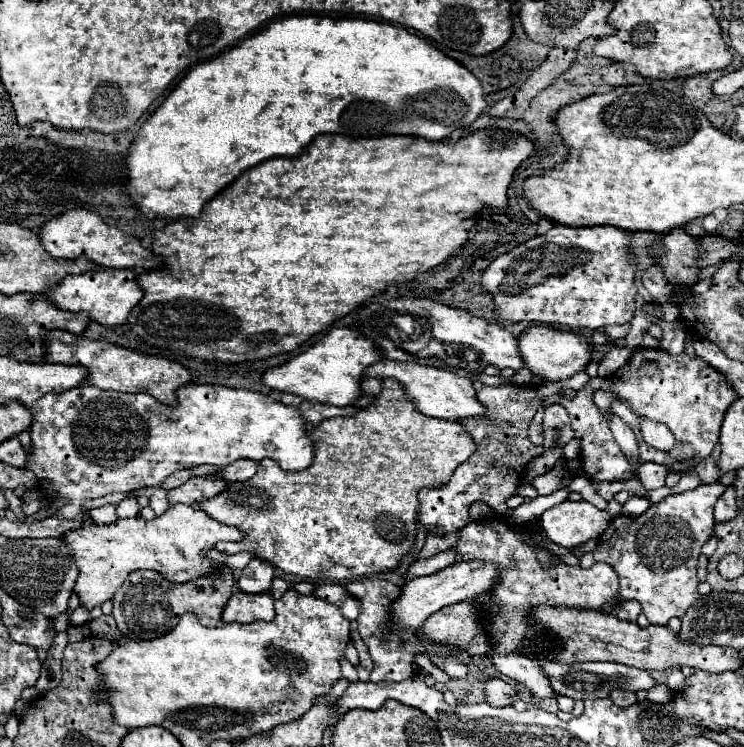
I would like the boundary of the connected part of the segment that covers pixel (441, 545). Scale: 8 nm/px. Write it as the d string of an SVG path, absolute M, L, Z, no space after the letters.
M453 532L445 538L440 538L429 534L426 538L426 543L419 553L419 559L426 559L428 557L432 557L446 549L450 549L450 547L454 547L460 537L460 532Z

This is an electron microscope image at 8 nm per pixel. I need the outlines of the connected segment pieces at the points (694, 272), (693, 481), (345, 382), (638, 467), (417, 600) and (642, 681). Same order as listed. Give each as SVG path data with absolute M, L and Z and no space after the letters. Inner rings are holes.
M678 227L666 235L662 235L660 245L666 249L666 255L658 261L666 269L666 277L670 283L682 285L682 287L692 287L698 283L698 239L688 235L684 227Z
M684 473L678 481L678 485L672 487L672 493L682 493L682 491L690 491L690 489L696 489L698 485L702 485L700 477L696 473Z
M340 327L328 331L316 345L312 345L308 351L296 355L292 361L270 369L264 375L264 383L272 389L300 395L308 401L320 401L320 403L332 403L336 407L354 405L354 401L362 395L362 379L364 371L382 361L382 353L378 353L378 347L368 337L362 337L356 329Z
M634 459L632 465L634 465L634 475L642 481L644 489L658 489L658 487L662 487L666 475L670 473L668 467L658 465L658 463L644 463L644 461Z
M460 561L446 569L436 571L432 575L416 577L402 589L402 597L392 605L392 621L398 627L420 629L420 625L432 613L436 613L442 607L448 607L452 603L460 603L464 599L490 591L494 587L494 583L498 583L498 579L500 579L500 567L492 565L492 563L484 563L484 561Z
M538 661L546 673L546 677L550 677L550 685L554 689L554 693L558 693L558 697L572 697L572 699L602 699L602 697L610 697L610 693L614 689L626 689L626 691L634 691L638 693L640 689L650 689L656 685L656 681L650 677L648 671L644 669L636 669L636 667L628 667L628 665L620 665L620 663L556 663L556 661Z

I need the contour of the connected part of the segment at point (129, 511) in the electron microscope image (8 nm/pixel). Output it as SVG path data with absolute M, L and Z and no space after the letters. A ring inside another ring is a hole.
M130 497L120 502L116 514L118 518L130 518L136 516L138 512L138 498Z

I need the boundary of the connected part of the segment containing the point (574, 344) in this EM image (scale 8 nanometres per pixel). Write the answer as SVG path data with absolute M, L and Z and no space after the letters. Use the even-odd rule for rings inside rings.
M530 327L518 337L520 343L520 353L522 359L526 361L526 367L542 377L544 381L564 381L566 377L572 377L578 371L584 371L586 365L590 363L590 341L582 335L570 333L570 331L560 331L552 327Z

